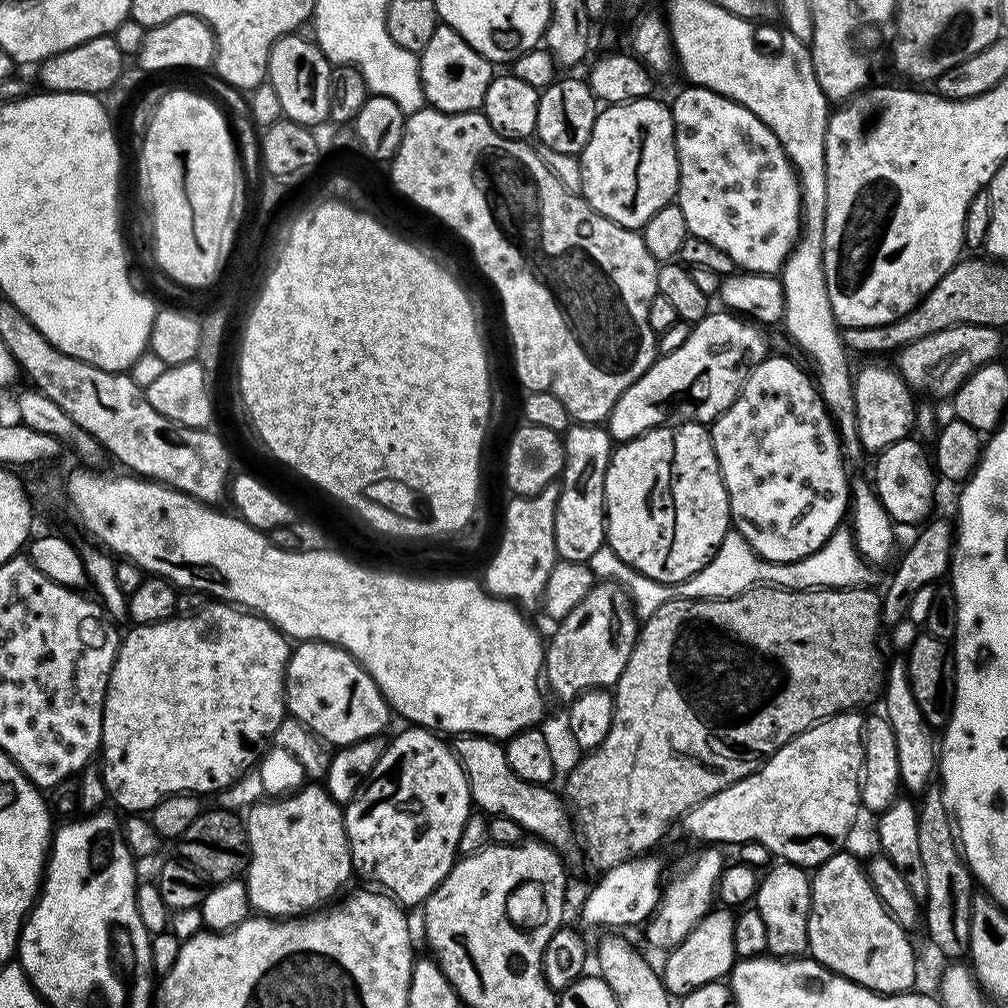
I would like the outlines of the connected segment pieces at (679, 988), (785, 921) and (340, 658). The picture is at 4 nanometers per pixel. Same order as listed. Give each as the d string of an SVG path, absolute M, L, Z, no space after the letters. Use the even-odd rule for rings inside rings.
M713 910L690 930L684 941L675 945L667 953L662 968L663 984L673 997L679 998L695 988L723 981L731 973L732 965L736 963L736 943L734 943L734 926L736 925L731 911ZM672 952L672 953L671 953Z
M776 862L768 873L759 877L754 910L762 918L762 940L776 958L800 958L808 952L807 920L811 910L811 879L801 865Z
M299 641L289 655L285 672L285 707L289 715L330 746L343 747L379 735L392 716L380 688L348 652L336 646L329 647L329 652L322 652L322 648L321 641Z

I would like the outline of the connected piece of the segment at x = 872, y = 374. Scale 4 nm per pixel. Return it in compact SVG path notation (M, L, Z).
M868 364L855 373L853 382L855 408L854 434L860 439L864 452L879 454L886 446L913 435L916 423L917 401L912 401L914 392L895 367L883 368L880 364Z

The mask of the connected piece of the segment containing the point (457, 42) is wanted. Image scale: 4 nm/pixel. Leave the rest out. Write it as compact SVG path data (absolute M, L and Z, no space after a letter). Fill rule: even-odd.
M443 22L437 23L430 42L423 52L419 53L418 63L420 81L424 87L424 98L431 107L437 108L439 112L474 112L483 109L486 90L494 75L493 61L475 52L450 25Z

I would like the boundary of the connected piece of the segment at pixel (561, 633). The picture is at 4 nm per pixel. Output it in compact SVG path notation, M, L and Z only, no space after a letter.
M614 582L593 585L586 598L564 616L545 649L544 676L553 692L571 702L589 688L613 687L632 657L639 632L633 601Z

